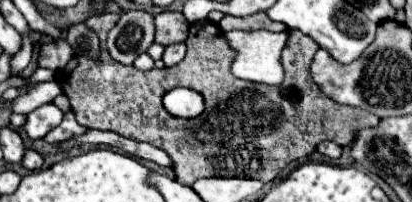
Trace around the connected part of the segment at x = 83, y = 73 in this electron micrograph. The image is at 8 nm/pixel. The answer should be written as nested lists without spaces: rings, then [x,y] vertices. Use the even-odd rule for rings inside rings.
[[[209,19],[191,25],[185,45],[187,45],[187,55],[179,65],[151,69],[151,71],[139,71],[135,67],[117,63],[103,47],[99,63],[87,57],[73,57],[69,61],[73,65],[67,71],[57,71],[55,79],[61,83],[63,93],[69,97],[71,111],[75,113],[81,125],[89,129],[115,131],[123,137],[161,147],[171,157],[175,177],[183,185],[193,185],[201,177],[243,177],[243,179],[259,179],[263,183],[269,183],[291,161],[311,155],[321,141],[335,141],[337,145],[349,145],[353,143],[355,135],[361,129],[379,125],[379,119],[375,115],[359,111],[359,107],[339,105],[321,93],[321,89],[317,87],[317,83],[311,79],[309,73],[309,63],[317,53],[319,45],[301,31],[295,29],[289,31],[289,39],[285,43],[283,61],[281,61],[285,67],[285,81],[275,87],[243,81],[231,75],[229,67],[235,53],[229,41],[225,39],[223,31],[219,29],[219,25],[215,25]],[[173,87],[189,87],[199,91],[205,99],[203,115],[195,119],[179,119],[169,115],[161,99]]]

